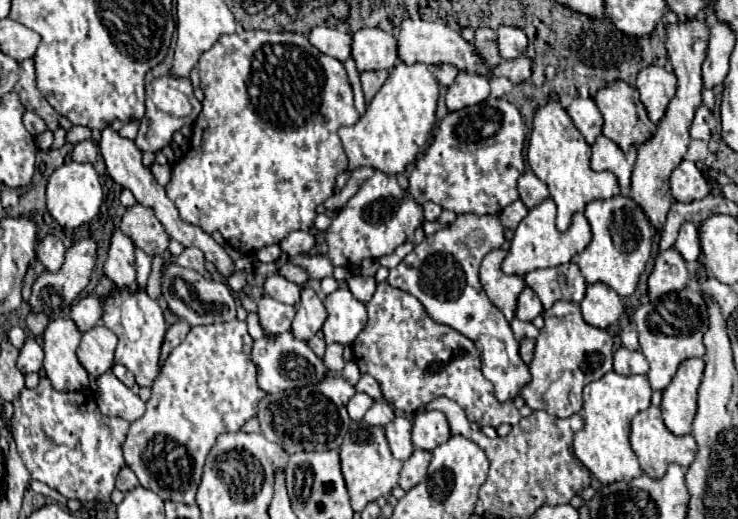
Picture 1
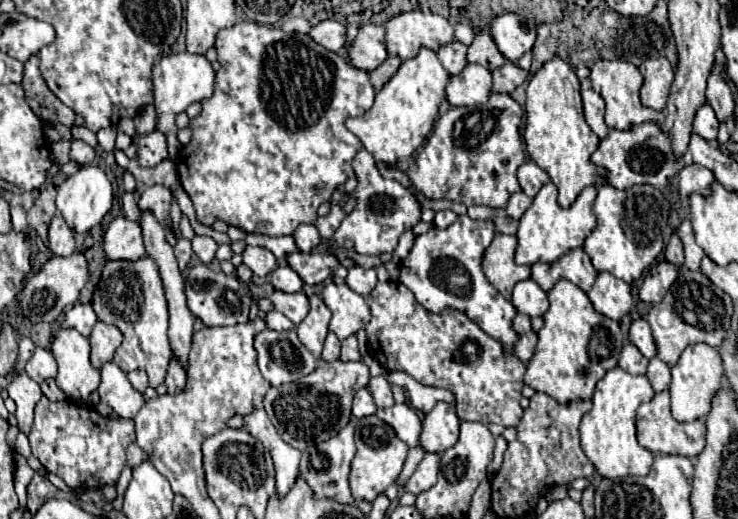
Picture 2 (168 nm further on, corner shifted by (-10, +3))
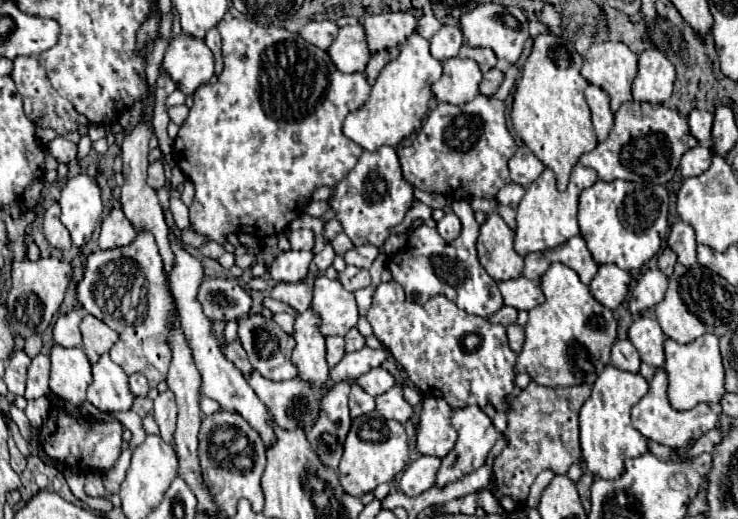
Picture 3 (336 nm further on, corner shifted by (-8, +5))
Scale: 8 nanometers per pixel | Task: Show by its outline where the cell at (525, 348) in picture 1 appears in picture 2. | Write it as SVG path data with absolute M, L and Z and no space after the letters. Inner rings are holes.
M529 331L529 333L521 335L521 339L519 339L517 347L515 347L517 357L519 357L523 363L531 361L531 357L533 357L533 353L535 353L535 345L537 345L537 333L535 333L535 331Z

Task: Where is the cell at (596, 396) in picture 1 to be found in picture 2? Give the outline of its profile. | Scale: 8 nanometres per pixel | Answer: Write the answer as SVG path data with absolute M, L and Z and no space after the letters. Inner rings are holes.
M619 367L607 371L607 375L597 383L593 393L593 409L583 415L579 433L583 453L603 477L615 479L627 475L643 475L647 469L651 469L655 455L637 443L635 411L641 403L651 401L653 395L655 391L645 375L631 375Z

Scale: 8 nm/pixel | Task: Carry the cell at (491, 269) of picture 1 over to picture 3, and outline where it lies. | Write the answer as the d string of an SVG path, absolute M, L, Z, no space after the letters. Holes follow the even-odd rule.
M491 213L481 225L477 239L479 261L495 281L515 279L523 271L523 257L513 249L513 237L513 231L497 213Z

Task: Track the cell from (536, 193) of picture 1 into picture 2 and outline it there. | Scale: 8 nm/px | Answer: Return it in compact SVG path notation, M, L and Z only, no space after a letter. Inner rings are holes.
M527 161L525 165L521 165L517 171L517 177L523 193L527 193L529 197L535 197L535 193L539 193L539 189L547 185L547 181L551 181L549 175L535 165L535 161Z

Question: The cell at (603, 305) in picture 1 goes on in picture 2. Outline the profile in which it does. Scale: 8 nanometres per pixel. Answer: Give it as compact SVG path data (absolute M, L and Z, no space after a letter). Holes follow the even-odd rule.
M599 273L597 281L593 283L593 287L587 295L589 295L591 303L595 305L595 311L603 313L605 317L611 317L613 321L619 321L633 307L633 297L631 297L629 285L625 281L613 277L611 273Z

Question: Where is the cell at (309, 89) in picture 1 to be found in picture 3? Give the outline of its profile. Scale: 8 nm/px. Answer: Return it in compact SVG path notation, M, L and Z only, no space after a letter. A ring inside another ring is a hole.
M227 17L217 25L221 39L223 39L223 73L217 77L217 81L213 85L205 85L199 87L193 93L193 107L189 109L189 117L183 121L183 125L179 127L179 135L177 135L177 147L175 147L175 161L181 167L181 171L185 173L187 179L193 181L195 185L195 203L191 203L189 207L189 215L191 215L191 229L211 241L223 243L227 239L227 235L231 233L247 233L253 235L257 239L265 239L269 235L277 235L281 231L287 229L287 225L299 217L299 213L307 207L307 203L311 201L311 193L317 187L333 187L337 185L341 179L345 179L345 175L355 167L363 147L357 145L355 141L347 139L341 131L343 127L343 119L347 117L349 111L359 109L367 99L369 99L369 83L365 79L365 73L341 73L333 61L329 59L329 55L321 49L317 49L315 45L309 45L307 41L303 41L299 35L289 33L283 27L261 27L257 23L253 23L247 17L235 18Z

